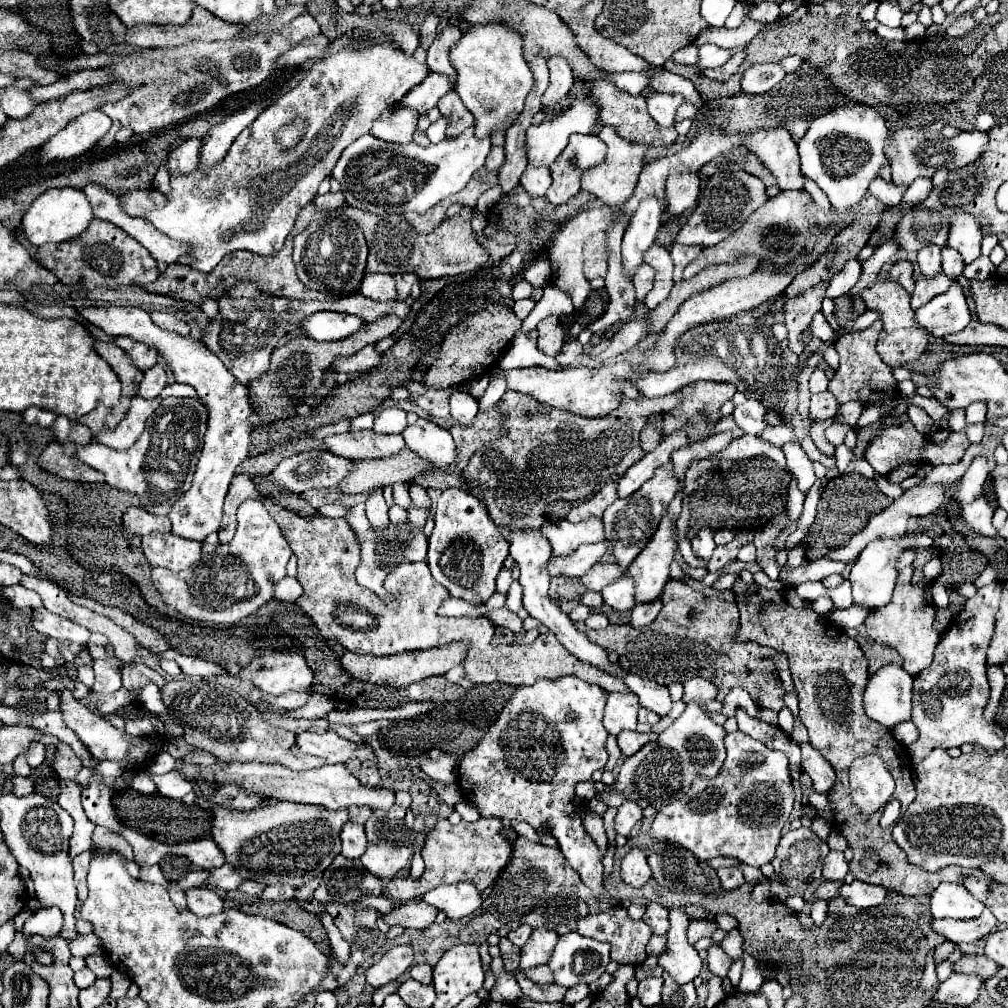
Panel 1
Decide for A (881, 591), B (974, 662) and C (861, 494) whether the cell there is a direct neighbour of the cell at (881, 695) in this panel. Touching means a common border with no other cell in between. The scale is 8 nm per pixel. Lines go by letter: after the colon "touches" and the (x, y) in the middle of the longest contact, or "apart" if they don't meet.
A: apart
B: touches (911, 698)
C: apart

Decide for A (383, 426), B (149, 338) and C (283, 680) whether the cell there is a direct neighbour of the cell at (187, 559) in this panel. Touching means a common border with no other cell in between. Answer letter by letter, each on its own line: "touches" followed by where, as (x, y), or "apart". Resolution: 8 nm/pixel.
A: apart
B: touches (184, 538)
C: apart

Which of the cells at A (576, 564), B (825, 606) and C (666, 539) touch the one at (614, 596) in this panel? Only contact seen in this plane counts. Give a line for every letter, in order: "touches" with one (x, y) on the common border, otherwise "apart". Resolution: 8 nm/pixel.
A: apart
B: apart
C: touches (634, 586)

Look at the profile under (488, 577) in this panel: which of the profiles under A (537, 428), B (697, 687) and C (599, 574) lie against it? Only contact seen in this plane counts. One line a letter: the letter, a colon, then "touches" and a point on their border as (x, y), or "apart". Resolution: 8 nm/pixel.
A: touches (485, 507)
B: apart
C: apart

